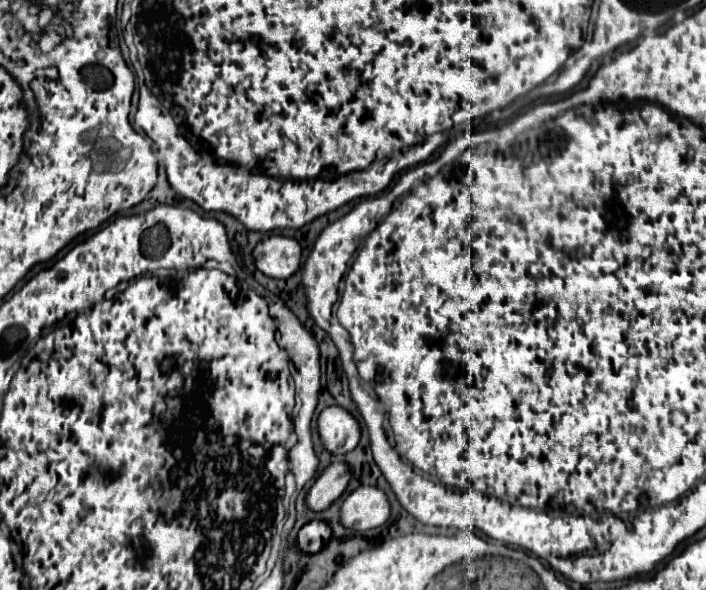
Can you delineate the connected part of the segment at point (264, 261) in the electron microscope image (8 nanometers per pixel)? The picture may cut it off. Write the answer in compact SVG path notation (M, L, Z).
M270 235L262 239L254 251L256 267L274 279L288 279L292 277L302 259L302 247L294 237L284 235Z

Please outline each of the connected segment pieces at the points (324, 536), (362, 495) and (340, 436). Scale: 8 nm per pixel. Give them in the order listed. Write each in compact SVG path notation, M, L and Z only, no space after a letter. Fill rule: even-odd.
M310 521L298 533L298 545L306 553L318 553L332 537L332 527L326 521Z
M358 487L342 505L342 525L354 531L380 527L390 517L390 501L378 487Z
M326 407L318 417L320 439L334 455L356 449L360 441L360 423L344 407Z

